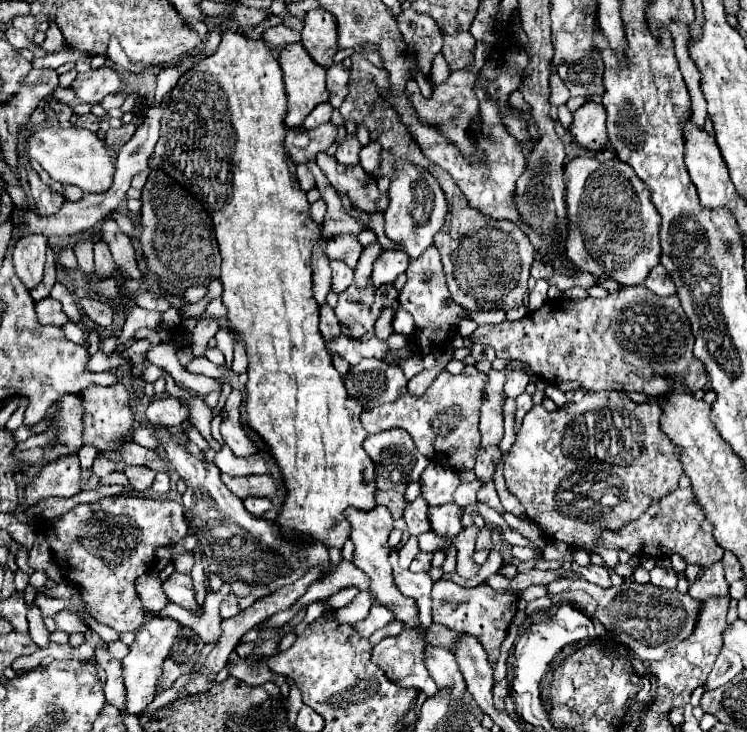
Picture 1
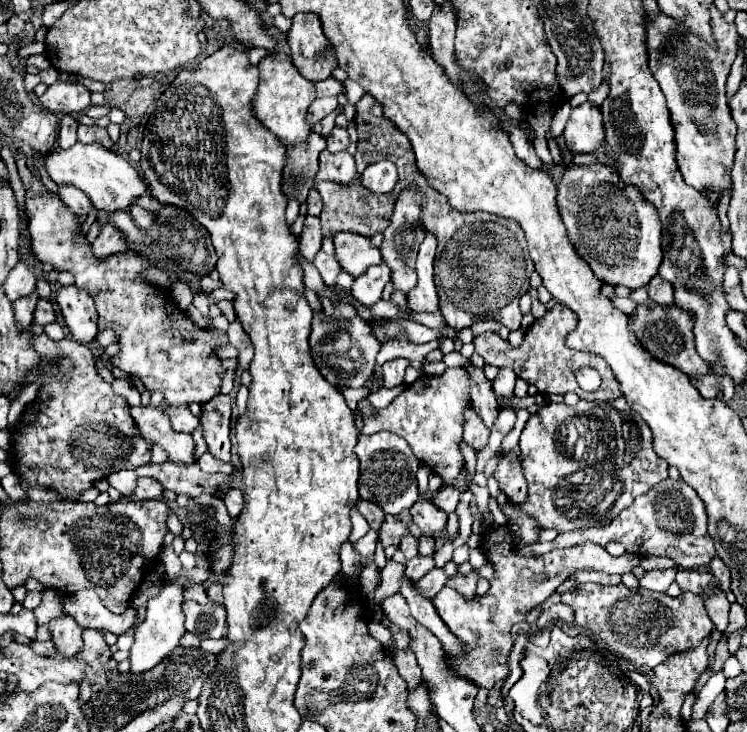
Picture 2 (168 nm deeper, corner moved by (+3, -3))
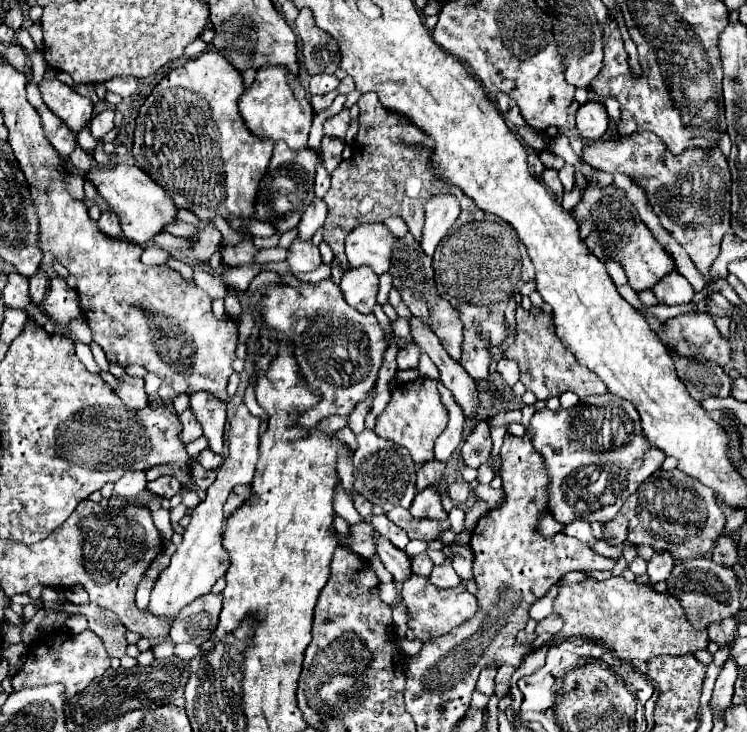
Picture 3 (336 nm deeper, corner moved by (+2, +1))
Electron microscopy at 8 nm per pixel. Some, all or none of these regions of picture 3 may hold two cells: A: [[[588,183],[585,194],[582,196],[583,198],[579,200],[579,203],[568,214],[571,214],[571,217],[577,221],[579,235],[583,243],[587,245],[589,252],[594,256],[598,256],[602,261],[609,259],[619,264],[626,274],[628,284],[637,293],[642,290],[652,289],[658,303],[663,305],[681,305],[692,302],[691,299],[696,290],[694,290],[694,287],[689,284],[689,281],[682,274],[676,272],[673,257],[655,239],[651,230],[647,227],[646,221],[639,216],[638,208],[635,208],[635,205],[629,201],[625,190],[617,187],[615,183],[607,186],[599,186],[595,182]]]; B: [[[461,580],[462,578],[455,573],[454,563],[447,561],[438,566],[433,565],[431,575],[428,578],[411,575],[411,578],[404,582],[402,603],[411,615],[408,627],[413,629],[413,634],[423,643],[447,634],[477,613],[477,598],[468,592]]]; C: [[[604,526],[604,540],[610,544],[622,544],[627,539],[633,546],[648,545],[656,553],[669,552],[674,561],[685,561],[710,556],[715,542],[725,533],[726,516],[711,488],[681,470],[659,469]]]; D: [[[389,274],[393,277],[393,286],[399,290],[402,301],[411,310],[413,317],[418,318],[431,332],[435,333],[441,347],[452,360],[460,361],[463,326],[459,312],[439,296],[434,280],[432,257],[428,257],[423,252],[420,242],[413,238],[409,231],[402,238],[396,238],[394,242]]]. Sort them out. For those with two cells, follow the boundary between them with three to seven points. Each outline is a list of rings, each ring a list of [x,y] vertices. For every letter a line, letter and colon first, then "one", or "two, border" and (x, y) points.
A: two, border (675, 269), (673, 268), (669, 271), (651, 288)
B: two, border (428, 578), (431, 583), (439, 588), (449, 588), (458, 583), (461, 584)
C: two, border (620, 512), (627, 520), (626, 538)
D: one

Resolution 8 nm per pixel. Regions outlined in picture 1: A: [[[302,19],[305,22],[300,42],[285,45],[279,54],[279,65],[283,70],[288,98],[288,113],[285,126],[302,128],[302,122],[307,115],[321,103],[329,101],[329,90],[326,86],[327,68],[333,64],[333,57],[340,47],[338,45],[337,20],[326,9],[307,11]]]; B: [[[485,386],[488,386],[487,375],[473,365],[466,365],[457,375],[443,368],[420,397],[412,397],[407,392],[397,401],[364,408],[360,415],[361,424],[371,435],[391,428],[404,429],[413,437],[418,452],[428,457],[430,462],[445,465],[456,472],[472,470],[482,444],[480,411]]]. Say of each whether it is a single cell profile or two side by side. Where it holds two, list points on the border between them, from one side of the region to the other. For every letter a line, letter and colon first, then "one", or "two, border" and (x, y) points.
A: two, border (299, 42), (314, 60), (326, 68)
B: one

